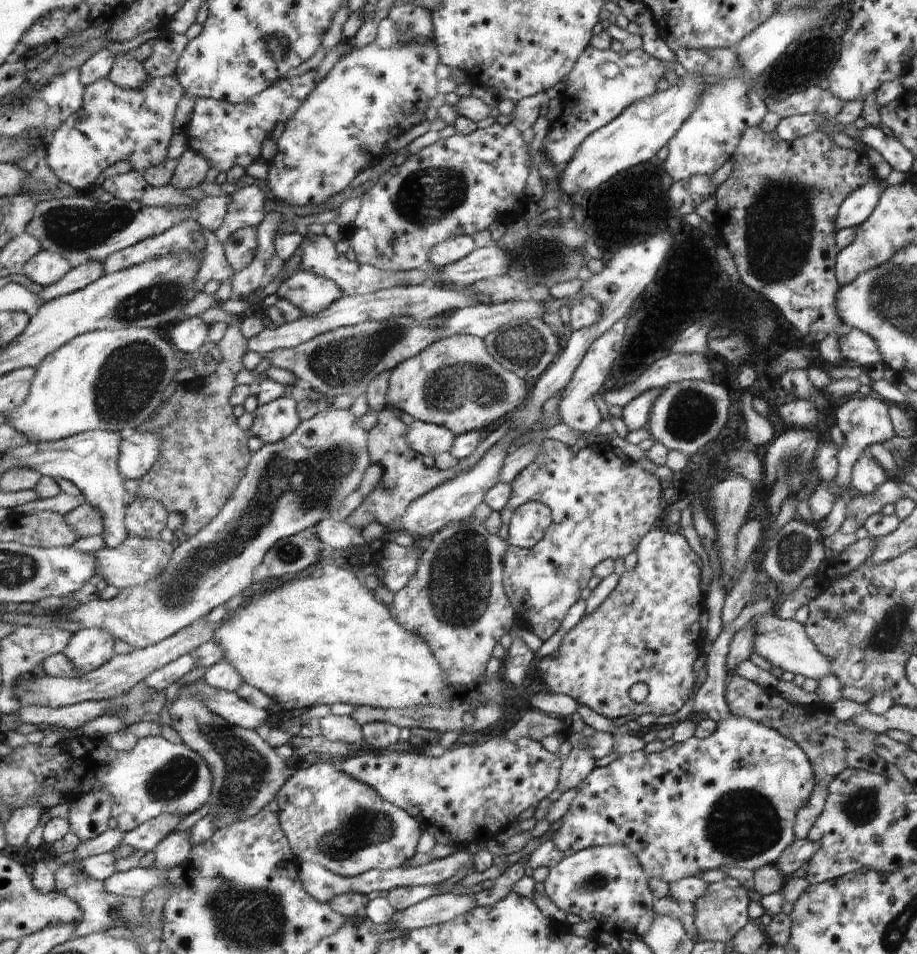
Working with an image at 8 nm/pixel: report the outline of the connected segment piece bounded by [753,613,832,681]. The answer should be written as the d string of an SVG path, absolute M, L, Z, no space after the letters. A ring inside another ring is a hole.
M776 614L758 616L754 619L754 652L762 658L766 658L772 666L778 666L786 672L792 674L802 674L806 678L822 680L824 676L832 674L832 664L830 660L820 654L820 651L814 646L814 643L808 638L804 625L801 625L794 619L781 619Z

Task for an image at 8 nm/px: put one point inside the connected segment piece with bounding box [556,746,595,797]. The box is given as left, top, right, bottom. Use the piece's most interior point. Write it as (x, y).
(577, 765)

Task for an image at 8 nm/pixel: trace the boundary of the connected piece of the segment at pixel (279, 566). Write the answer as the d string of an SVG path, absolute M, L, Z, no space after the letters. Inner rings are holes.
M312 527L279 541L268 550L264 564L272 578L286 578L286 575L296 572L302 574L308 566L319 563L320 550L320 540Z

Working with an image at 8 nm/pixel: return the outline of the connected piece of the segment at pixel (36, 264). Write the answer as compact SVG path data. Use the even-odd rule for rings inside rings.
M43 250L28 260L28 264L25 266L25 275L32 282L48 287L60 282L68 272L72 272L74 269L72 262L66 256Z

